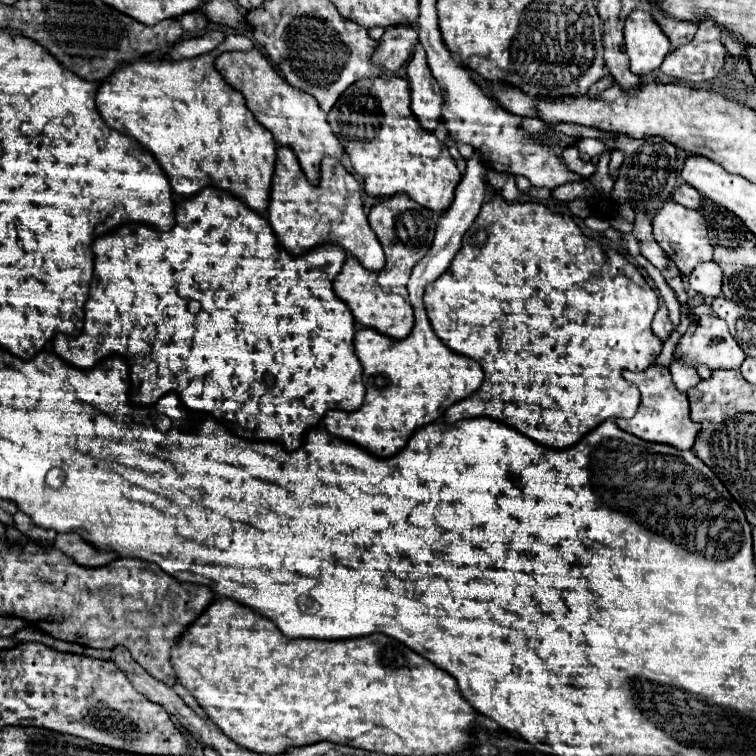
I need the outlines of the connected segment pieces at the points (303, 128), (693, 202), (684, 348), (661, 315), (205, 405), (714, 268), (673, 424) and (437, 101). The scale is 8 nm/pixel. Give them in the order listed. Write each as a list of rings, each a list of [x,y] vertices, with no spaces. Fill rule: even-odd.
[[[252,48],[250,52],[224,52],[216,58],[216,68],[224,76],[224,80],[242,92],[246,98],[248,108],[256,116],[256,120],[268,128],[280,146],[288,146],[298,156],[298,162],[306,174],[306,178],[316,184],[320,174],[320,162],[324,156],[334,156],[340,160],[342,146],[336,140],[334,132],[330,130],[330,124],[326,120],[326,114],[318,108],[316,100],[298,88],[292,88],[268,62],[268,58]]]
[[[682,184],[678,186],[676,190],[676,202],[686,206],[686,208],[692,208],[692,210],[700,210],[700,204],[704,204],[704,198],[700,196],[700,192],[696,188],[692,188],[690,184]]]
[[[698,316],[696,322],[694,322],[694,326],[680,336],[680,340],[676,344],[676,354],[680,354],[678,358],[674,358],[678,362],[684,362],[684,364],[694,366],[694,368],[704,364],[710,370],[738,368],[744,362],[744,358],[746,358],[746,354],[742,352],[742,348],[736,344],[736,340],[732,338],[732,334],[728,332],[728,326],[718,316]]]
[[[662,304],[662,306],[658,308],[658,312],[656,312],[656,316],[654,316],[652,332],[664,342],[664,340],[670,336],[672,330],[674,330],[674,328],[672,328],[672,322],[670,322],[670,318],[668,318],[668,308]]]
[[[204,188],[192,198],[184,198],[176,204],[176,222],[168,232],[160,232],[150,224],[134,224],[126,222],[118,226],[116,230],[98,236],[92,242],[92,254],[94,254],[94,278],[90,284],[90,296],[86,300],[86,318],[84,328],[78,336],[64,336],[56,334],[54,338],[54,352],[64,358],[66,362],[74,364],[76,368],[92,368],[106,356],[124,356],[130,364],[130,378],[132,378],[132,392],[130,398],[134,404],[150,406],[156,404],[160,396],[166,392],[176,392],[182,400],[182,404],[192,412],[208,412],[212,414],[220,424],[226,424],[234,434],[246,438],[246,440],[274,440],[284,444],[286,450],[296,450],[302,442],[302,436],[314,428],[326,410],[358,410],[364,400],[364,384],[362,384],[362,366],[358,362],[358,356],[354,352],[354,330],[356,322],[350,312],[350,308],[334,294],[332,280],[342,270],[342,264],[346,260],[346,252],[342,248],[336,248],[334,244],[320,244],[312,252],[304,252],[304,256],[288,256],[288,250],[280,248],[268,220],[260,216],[258,212],[252,212],[244,202],[238,198],[232,198],[230,192],[224,192],[220,188]],[[272,376],[272,386],[264,384],[264,378]]]
[[[704,262],[690,274],[690,288],[706,298],[716,298],[722,288],[722,268],[716,262]]]
[[[652,364],[644,372],[624,370],[624,378],[628,382],[632,382],[632,384],[638,386],[638,390],[642,394],[642,402],[640,402],[640,408],[634,414],[634,418],[630,418],[630,420],[616,420],[616,424],[624,432],[640,436],[642,440],[648,440],[648,442],[672,444],[678,450],[692,448],[692,444],[694,444],[694,440],[696,440],[696,436],[700,432],[700,424],[696,424],[696,422],[690,420],[688,398],[686,398],[686,394],[678,392],[678,388],[674,386],[672,376],[670,376],[670,368]]]
[[[416,44],[408,62],[408,80],[412,90],[412,112],[424,130],[434,130],[442,118],[442,90],[432,78],[422,44]]]

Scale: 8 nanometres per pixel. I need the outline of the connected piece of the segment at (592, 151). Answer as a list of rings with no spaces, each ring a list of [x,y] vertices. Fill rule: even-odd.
[[[584,138],[578,142],[578,150],[586,152],[588,156],[600,156],[606,150],[606,146],[596,138]]]

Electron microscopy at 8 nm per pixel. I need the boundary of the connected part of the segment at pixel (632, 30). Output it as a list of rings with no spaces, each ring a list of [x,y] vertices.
[[[636,10],[626,18],[624,46],[630,58],[630,70],[638,76],[660,68],[666,54],[672,50],[668,36],[664,36],[650,12],[644,10]]]

